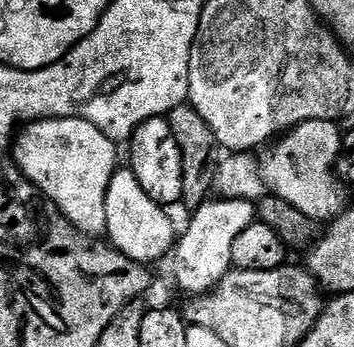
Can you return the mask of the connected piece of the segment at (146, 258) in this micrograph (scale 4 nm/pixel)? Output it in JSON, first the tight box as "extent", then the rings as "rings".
{"extent":[106,168,176,264],"rings":[[[119,168],[114,171],[106,193],[106,234],[113,249],[143,264],[151,264],[165,254],[167,257],[176,245],[176,230],[174,234],[174,226],[166,214],[169,213],[140,188],[133,170]]]}

